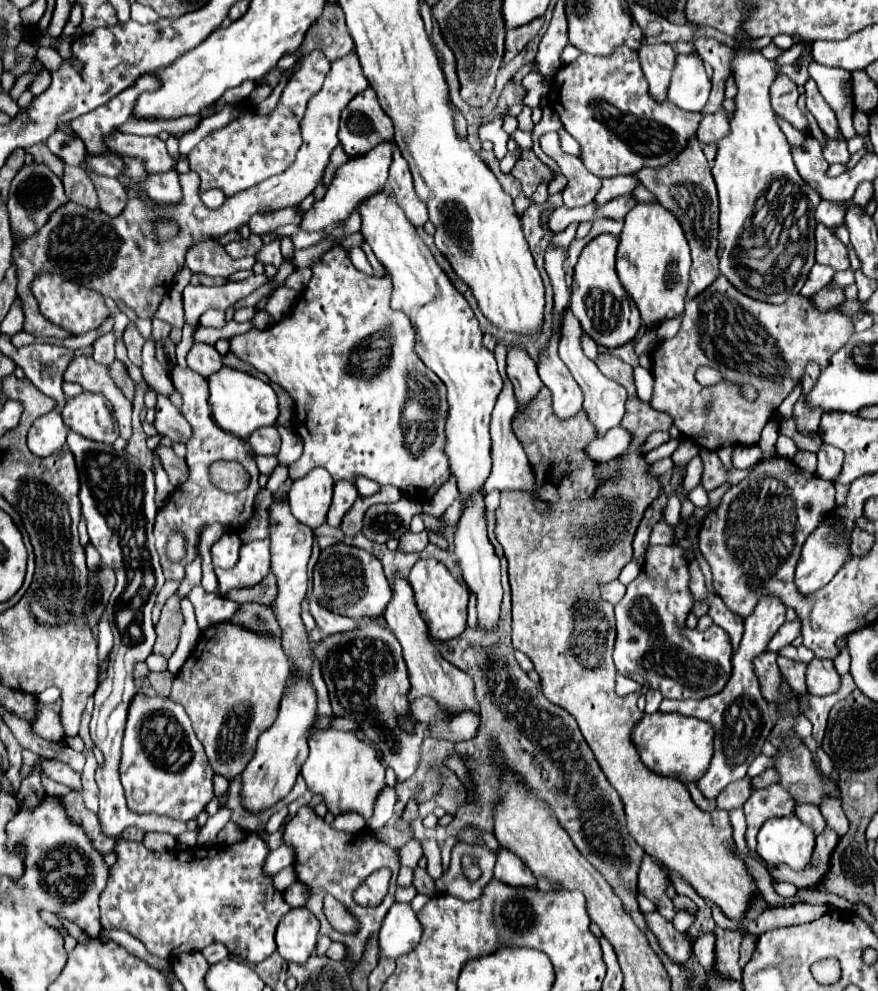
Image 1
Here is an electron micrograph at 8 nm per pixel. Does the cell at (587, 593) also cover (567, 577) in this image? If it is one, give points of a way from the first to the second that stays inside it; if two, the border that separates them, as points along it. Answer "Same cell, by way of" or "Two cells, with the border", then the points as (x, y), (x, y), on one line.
Same cell, by way of (578, 589)

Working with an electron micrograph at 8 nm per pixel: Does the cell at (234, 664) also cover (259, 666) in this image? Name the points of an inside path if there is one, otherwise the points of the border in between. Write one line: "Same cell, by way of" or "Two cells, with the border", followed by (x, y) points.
Same cell, by way of (246, 669)

